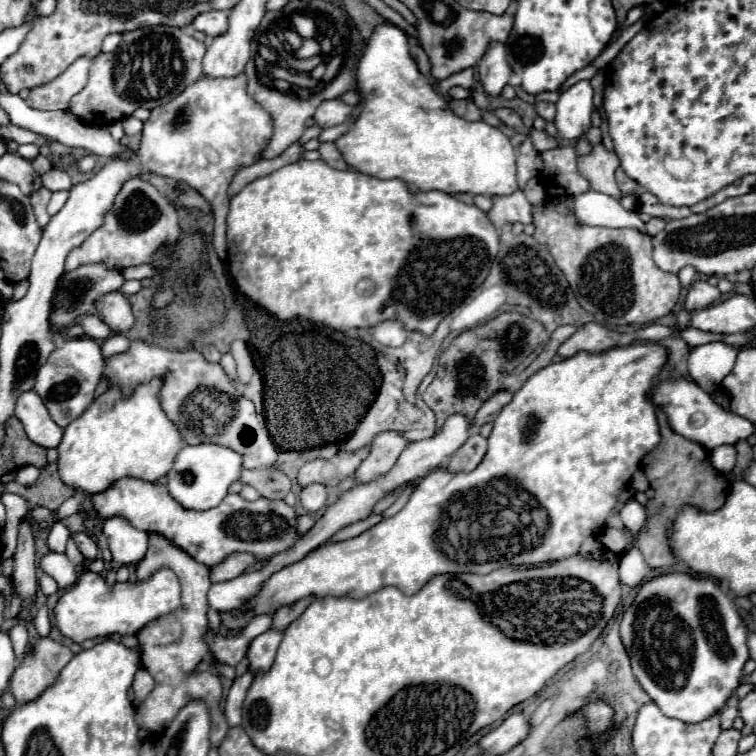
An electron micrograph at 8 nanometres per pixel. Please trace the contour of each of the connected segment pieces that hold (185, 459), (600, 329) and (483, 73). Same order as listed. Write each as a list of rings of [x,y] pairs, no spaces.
[[[203,443],[195,447],[185,445],[175,459],[173,469],[167,473],[167,489],[169,495],[181,507],[193,511],[207,511],[223,501],[229,485],[239,479],[239,471],[241,471],[241,455],[227,447],[219,447],[215,443]]]
[[[587,323],[585,327],[579,327],[575,335],[571,335],[557,351],[559,357],[567,359],[573,357],[579,351],[591,351],[591,353],[601,353],[607,351],[615,345],[619,345],[621,335],[615,331],[605,329],[603,325],[597,323]]]
[[[491,43],[487,53],[479,61],[479,81],[487,95],[501,95],[503,87],[509,83],[511,67],[505,61],[505,47],[501,43]]]

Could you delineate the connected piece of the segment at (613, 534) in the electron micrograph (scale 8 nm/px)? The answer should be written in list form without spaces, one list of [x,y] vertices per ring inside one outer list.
[[[607,529],[607,531],[601,535],[601,543],[603,543],[607,549],[617,551],[617,553],[623,553],[625,547],[627,547],[627,543],[629,543],[631,539],[633,539],[633,535],[631,535],[629,531],[621,533],[621,531],[617,531],[617,529]]]

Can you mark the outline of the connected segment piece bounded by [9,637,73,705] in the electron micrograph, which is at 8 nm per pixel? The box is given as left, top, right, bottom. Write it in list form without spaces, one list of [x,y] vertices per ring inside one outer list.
[[[41,637],[31,653],[13,671],[9,693],[15,697],[17,705],[25,705],[47,691],[59,677],[59,671],[71,661],[73,653],[69,647]]]

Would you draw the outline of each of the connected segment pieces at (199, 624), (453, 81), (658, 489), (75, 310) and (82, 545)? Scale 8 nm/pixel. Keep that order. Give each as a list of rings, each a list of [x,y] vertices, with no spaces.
[[[151,533],[149,551],[147,551],[143,563],[137,565],[137,579],[145,581],[163,567],[175,571],[175,575],[179,577],[181,605],[179,605],[179,609],[149,621],[137,633],[139,645],[143,647],[143,667],[155,679],[155,687],[147,695],[147,699],[135,707],[135,721],[141,729],[151,731],[153,735],[161,735],[169,727],[169,723],[175,719],[179,709],[183,709],[187,703],[199,699],[207,705],[209,715],[211,715],[211,747],[219,747],[229,731],[225,715],[219,709],[223,687],[221,687],[219,675],[213,675],[211,671],[205,671],[205,673],[197,671],[197,665],[209,653],[209,647],[203,641],[203,637],[207,633],[207,611],[209,611],[209,603],[207,603],[207,591],[211,587],[209,569],[203,567],[201,563],[197,563],[195,559],[191,559],[183,549],[171,545],[165,537]]]
[[[473,67],[465,69],[465,71],[459,71],[459,73],[453,73],[451,77],[447,77],[445,81],[439,81],[439,85],[435,85],[435,89],[441,93],[441,95],[447,95],[447,91],[453,87],[453,85],[461,85],[465,89],[471,89],[475,83],[475,71]]]
[[[657,409],[657,419],[661,427],[661,443],[651,453],[647,453],[641,461],[641,469],[647,475],[649,485],[655,489],[655,497],[649,499],[649,519],[645,521],[639,535],[635,537],[633,545],[643,553],[649,567],[667,567],[675,561],[669,551],[667,523],[675,517],[679,507],[691,503],[701,507],[703,511],[719,509],[727,501],[731,483],[721,471],[717,471],[711,465],[709,451],[703,445],[677,435],[669,427],[667,415],[661,409]]]
[[[87,265],[63,275],[59,291],[55,295],[55,311],[51,313],[51,325],[55,331],[61,331],[65,325],[77,323],[77,317],[83,313],[91,313],[93,301],[101,295],[109,293],[109,271],[103,265]]]
[[[75,533],[73,535],[75,545],[79,547],[79,551],[87,557],[87,559],[95,559],[97,557],[97,543],[87,535],[87,533]]]

